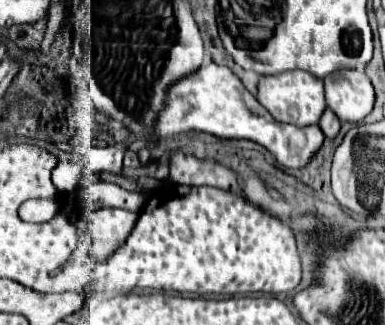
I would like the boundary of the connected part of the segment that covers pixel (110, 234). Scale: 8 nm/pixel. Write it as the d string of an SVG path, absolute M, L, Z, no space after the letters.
M102 208L92 212L88 217L88 229L92 239L92 259L106 261L124 245L126 237L134 229L140 213L128 209Z

